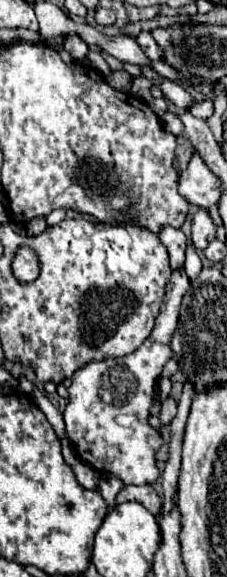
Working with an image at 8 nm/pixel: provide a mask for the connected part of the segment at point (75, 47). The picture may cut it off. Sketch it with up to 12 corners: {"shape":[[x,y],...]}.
{"shape":[[69,35],[63,47],[73,61],[83,61],[89,51],[85,41]]}

